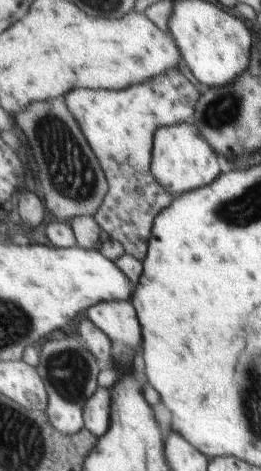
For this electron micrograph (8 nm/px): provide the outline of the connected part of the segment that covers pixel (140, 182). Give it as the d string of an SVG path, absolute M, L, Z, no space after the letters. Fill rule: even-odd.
M171 69L167 75L157 75L147 83L131 85L121 91L75 89L67 95L65 103L77 118L110 185L109 195L94 217L106 236L120 241L126 253L134 255L141 263L147 259L157 216L173 205L176 198L157 183L151 171L156 129L192 120L201 94L183 71Z

